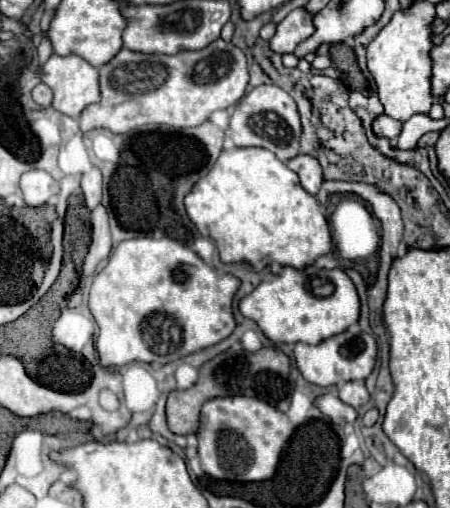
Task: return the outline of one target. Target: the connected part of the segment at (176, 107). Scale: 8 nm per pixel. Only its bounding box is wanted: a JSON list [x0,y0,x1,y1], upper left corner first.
[79,39,247,133]

